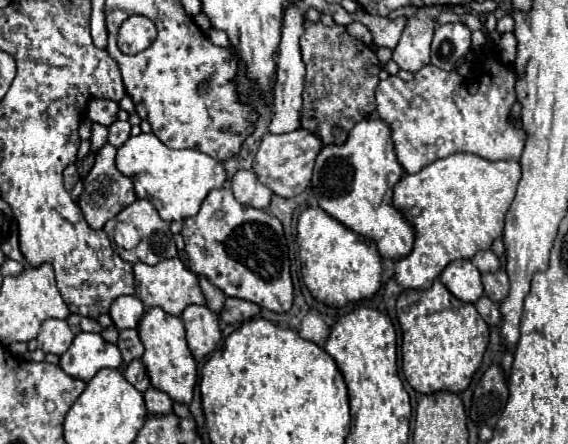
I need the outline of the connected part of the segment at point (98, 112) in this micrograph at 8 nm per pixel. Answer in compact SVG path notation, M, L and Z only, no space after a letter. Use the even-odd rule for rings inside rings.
M93 98L87 104L87 116L93 122L99 122L103 126L109 126L109 124L113 124L113 120L117 120L117 110L119 110L119 104L113 102L113 100Z

